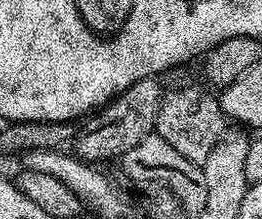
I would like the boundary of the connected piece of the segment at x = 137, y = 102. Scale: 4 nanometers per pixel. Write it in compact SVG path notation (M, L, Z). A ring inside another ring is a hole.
M158 77L140 79L132 83L123 93L118 94L116 100L97 110L93 118L94 126L77 134L72 142L72 149L83 161L100 163L97 161L117 162L125 153L132 151L140 139L155 132L154 124L164 100L161 80Z

